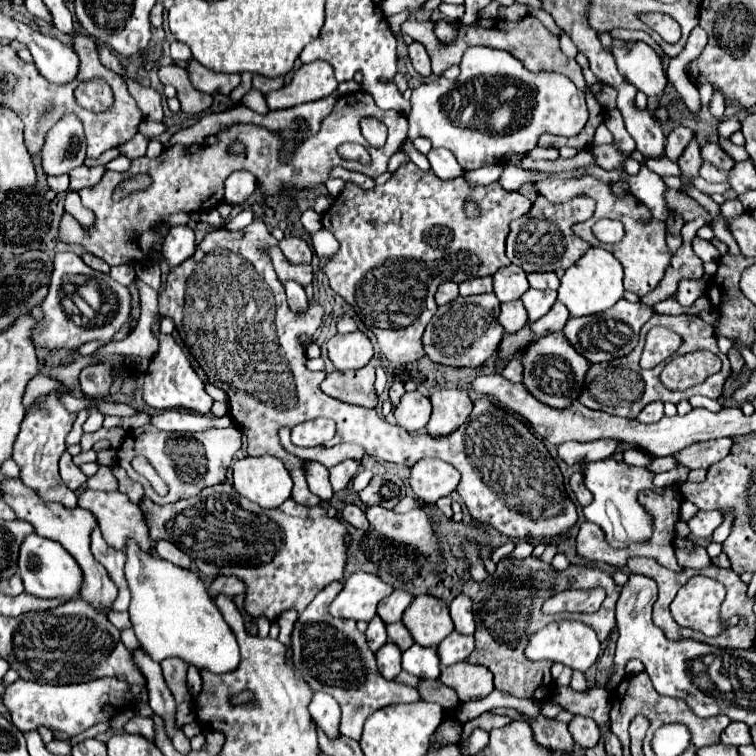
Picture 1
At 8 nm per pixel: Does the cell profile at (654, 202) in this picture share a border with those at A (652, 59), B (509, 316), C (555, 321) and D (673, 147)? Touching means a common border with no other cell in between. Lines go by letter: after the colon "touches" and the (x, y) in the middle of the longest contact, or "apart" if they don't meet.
A: apart
B: apart
C: apart
D: apart

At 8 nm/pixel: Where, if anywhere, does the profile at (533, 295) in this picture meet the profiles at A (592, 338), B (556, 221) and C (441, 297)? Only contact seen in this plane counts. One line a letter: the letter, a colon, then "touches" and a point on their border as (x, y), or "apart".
A: apart
B: apart
C: apart

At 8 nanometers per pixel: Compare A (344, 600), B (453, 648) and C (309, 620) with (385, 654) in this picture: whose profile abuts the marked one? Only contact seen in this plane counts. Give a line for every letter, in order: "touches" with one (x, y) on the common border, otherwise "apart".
A: apart
B: apart
C: touches (380, 672)

